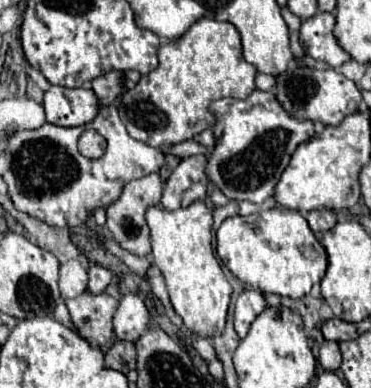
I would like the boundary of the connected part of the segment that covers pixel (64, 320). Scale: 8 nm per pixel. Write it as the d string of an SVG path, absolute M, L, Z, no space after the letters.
M64 303L59 304L54 310L54 318L58 322L61 322L63 325L71 328L71 330L75 331L75 327L71 321L70 314L68 309Z

